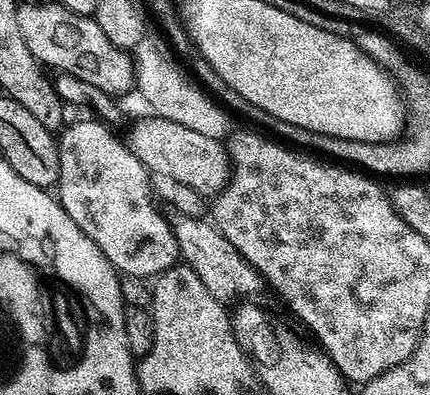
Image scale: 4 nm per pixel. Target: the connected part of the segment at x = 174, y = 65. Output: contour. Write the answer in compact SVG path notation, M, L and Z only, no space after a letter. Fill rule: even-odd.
M145 34L135 52L135 87L136 90L141 90L146 105L153 110L150 112L154 116L170 119L179 125L187 125L187 129L195 129L195 133L224 140L231 131L230 112L222 107L204 87L190 78L186 68L170 54L171 48L168 42L160 34L157 35Z

